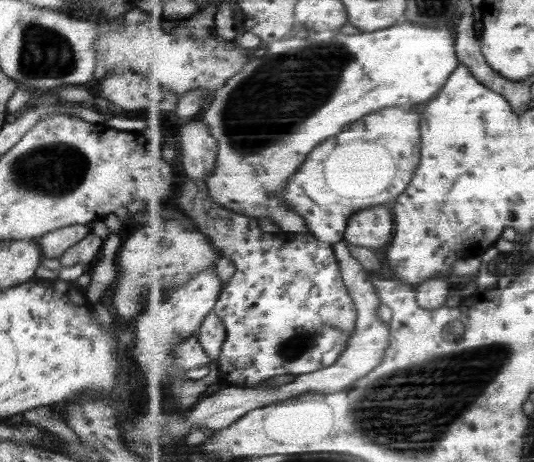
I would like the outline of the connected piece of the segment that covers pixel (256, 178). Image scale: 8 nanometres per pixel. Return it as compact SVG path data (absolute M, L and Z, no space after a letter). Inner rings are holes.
M403 22L403 24L397 24L395 28L387 28L387 30L383 30L383 32L365 32L365 34L353 34L353 36L345 36L345 34L341 34L341 36L337 36L335 40L331 40L331 42L323 42L323 44L319 44L319 46L301 46L301 48L287 50L287 44L285 44L285 50L283 50L283 46L281 46L281 50L279 50L279 52L275 52L275 47L273 46L273 48L271 48L271 52L269 52L267 56L263 56L263 58L259 58L259 60L253 60L253 62L251 62L251 64L249 64L243 72L239 72L239 76L235 76L235 80L231 80L231 84L227 84L227 88L223 88L223 92L219 92L219 96L217 96L217 98L215 98L215 102L211 104L211 110L209 110L209 112L207 112L207 110L203 110L203 120L209 124L211 132L213 132L215 137L219 139L220 146L217 172L215 172L215 176L211 176L211 180L209 180L211 194L215 196L215 200L217 200L221 206L225 206L225 208L229 208L229 210L243 212L243 214L257 216L257 218L271 218L271 220L273 220L273 222L271 222L271 224L273 224L273 228L281 233L289 234L290 232L311 232L312 228L309 222L307 222L307 218L305 216L301 216L299 212L295 212L295 208L289 208L289 206L287 206L287 200L283 200L283 187L287 187L287 185L291 183L291 178L294 178L295 173L299 171L299 168L303 166L303 163L307 162L307 159L311 156L311 152L313 152L315 148L321 147L326 140L329 140L329 138L333 138L334 136L337 136L337 134L345 132L349 126L351 126L351 122L357 122L357 120L365 118L365 116L367 116L367 114L371 114L371 112L377 112L377 110L383 110L383 108L391 108L391 106L417 106L417 104L428 104L442 91L442 88L446 86L447 81L451 78L451 75L453 75L460 67L460 63L461 60L459 60L458 57L458 32L457 29L455 29L455 23L449 23L449 25L445 25L445 27L431 27L431 25L417 24L417 22Z

